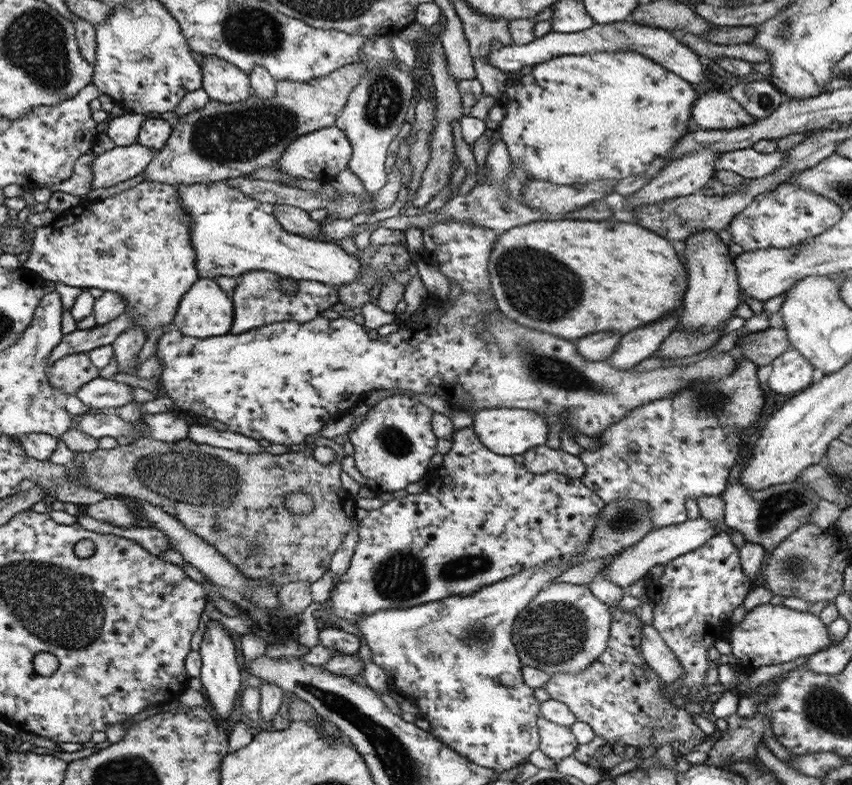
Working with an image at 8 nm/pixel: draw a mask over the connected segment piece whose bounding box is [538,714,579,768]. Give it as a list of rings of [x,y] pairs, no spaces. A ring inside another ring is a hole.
[[[542,714],[538,726],[541,739],[539,749],[548,758],[556,762],[557,768],[557,764],[562,758],[573,755],[579,744],[578,738],[570,727],[547,720]]]

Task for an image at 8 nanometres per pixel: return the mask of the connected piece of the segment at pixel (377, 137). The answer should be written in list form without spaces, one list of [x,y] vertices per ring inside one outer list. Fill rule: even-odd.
[[[376,33],[367,37],[360,60],[365,62],[367,71],[364,71],[363,78],[351,92],[335,123],[336,127],[343,129],[354,146],[354,154],[347,167],[358,175],[363,187],[372,196],[386,184],[386,152],[406,120],[414,94],[414,80],[410,76],[410,70],[397,67],[390,39],[390,34]]]

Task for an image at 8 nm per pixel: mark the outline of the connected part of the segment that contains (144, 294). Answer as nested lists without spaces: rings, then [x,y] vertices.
[[[143,180],[119,194],[88,202],[86,208],[76,205],[61,213],[49,226],[36,228],[28,261],[22,266],[46,281],[120,294],[127,300],[124,313],[130,313],[135,318],[129,328],[144,329],[148,336],[154,328],[174,324],[183,296],[199,280],[198,257],[192,245],[191,228],[192,222],[190,216],[184,213],[179,189],[162,182]]]

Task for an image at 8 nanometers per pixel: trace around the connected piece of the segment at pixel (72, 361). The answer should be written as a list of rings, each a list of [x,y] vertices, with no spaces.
[[[88,353],[69,355],[52,366],[50,383],[63,392],[72,394],[81,386],[98,378],[99,369],[90,361]]]

